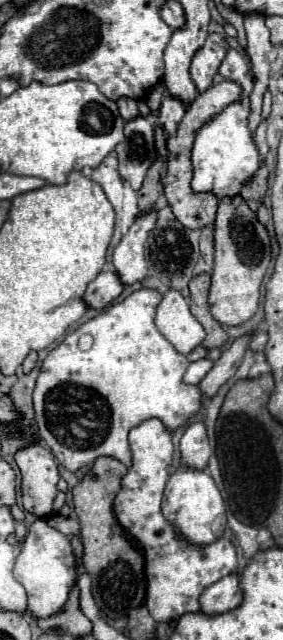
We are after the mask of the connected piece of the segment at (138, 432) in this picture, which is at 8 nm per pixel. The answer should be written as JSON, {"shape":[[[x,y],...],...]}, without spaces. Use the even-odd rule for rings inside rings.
{"shape":[[[149,418],[129,432],[129,446],[133,464],[121,478],[121,490],[115,498],[115,518],[121,528],[139,544],[145,556],[147,578],[147,608],[157,622],[175,622],[183,614],[199,612],[199,596],[205,588],[219,582],[237,570],[237,552],[231,540],[219,538],[211,544],[193,544],[185,540],[175,524],[161,512],[163,492],[169,480],[169,466],[173,462],[173,432],[165,428],[159,418]]]}

